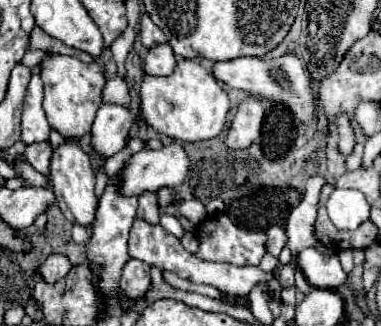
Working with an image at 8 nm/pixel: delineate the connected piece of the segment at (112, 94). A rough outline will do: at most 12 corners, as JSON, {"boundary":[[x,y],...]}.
{"boundary":[[112,78],[102,90],[104,104],[130,104],[130,92],[122,78]]}

